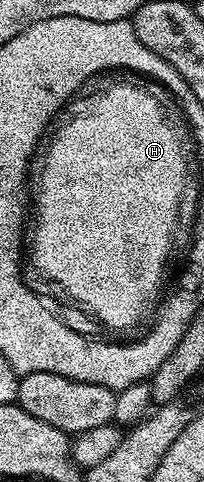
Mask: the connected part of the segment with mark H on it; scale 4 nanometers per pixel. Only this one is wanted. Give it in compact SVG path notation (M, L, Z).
M113 84L97 92L89 105L78 116L73 116L53 136L45 152L45 165L41 168L41 181L37 184L37 225L33 228L33 264L66 292L72 303L86 308L106 328L133 328L141 320L145 307L161 288L161 278L169 250L173 244L173 230L177 226L177 211L185 194L185 152L175 129L169 125L161 104L145 88L137 84Z

